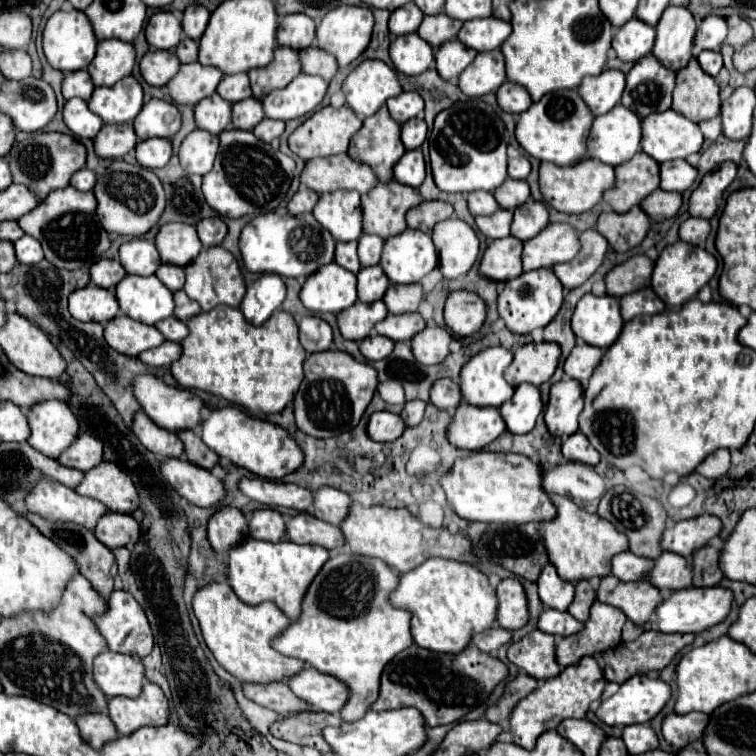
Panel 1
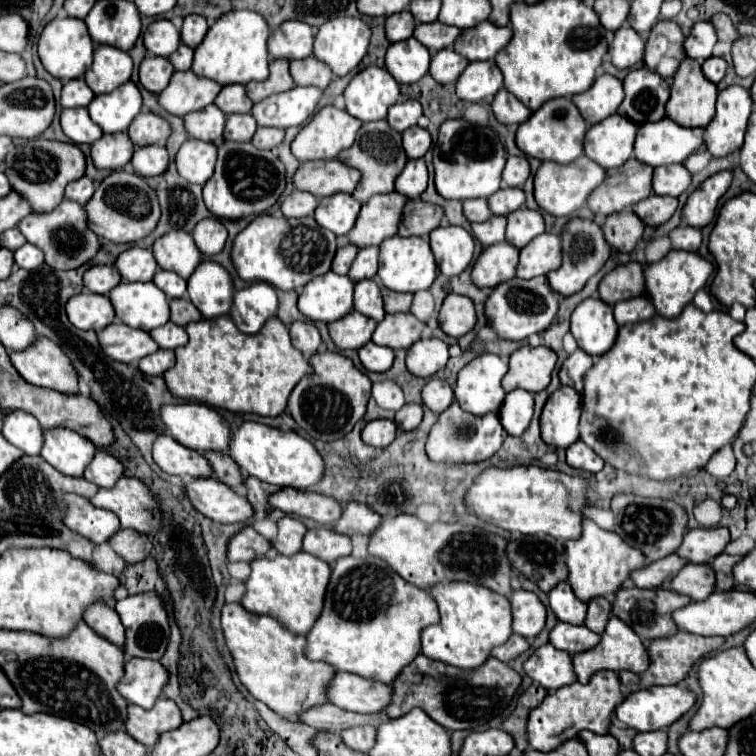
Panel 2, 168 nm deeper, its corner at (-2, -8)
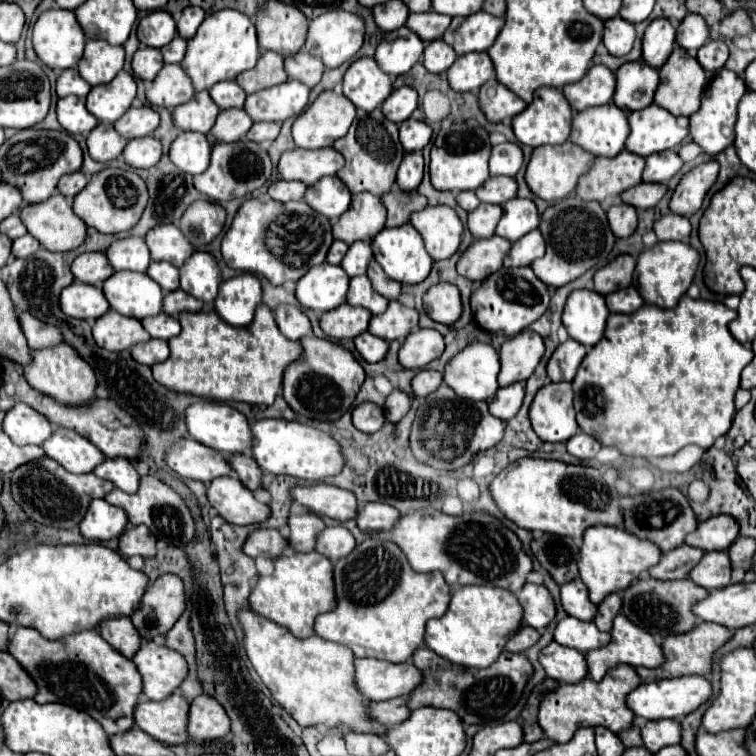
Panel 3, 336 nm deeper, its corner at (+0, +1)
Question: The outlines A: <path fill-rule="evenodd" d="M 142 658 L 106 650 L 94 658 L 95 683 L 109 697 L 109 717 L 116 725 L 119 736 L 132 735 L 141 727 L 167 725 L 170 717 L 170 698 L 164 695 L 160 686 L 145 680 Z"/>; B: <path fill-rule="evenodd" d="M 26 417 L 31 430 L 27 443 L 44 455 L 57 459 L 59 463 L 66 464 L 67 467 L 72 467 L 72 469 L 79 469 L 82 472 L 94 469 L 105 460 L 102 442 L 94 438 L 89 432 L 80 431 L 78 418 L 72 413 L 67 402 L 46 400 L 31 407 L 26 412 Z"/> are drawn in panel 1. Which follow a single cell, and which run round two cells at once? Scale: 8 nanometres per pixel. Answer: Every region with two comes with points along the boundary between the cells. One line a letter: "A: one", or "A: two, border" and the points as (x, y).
A: two, border (145, 680), (137, 697), (119, 695), (109, 698)
B: two, border (81, 432), (69, 446), (57, 458)

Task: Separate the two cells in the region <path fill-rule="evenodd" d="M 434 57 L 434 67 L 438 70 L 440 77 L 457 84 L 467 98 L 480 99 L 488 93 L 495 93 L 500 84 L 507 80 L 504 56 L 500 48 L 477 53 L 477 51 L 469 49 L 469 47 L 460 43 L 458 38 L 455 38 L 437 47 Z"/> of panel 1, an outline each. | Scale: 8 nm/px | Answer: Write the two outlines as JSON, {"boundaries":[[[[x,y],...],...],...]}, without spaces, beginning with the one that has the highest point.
{"boundaries":[[[[458,38],[451,39],[435,49],[434,67],[442,79],[457,84],[460,74],[470,65],[476,54],[477,51],[460,43]]],[[[497,48],[476,54],[473,61],[462,71],[457,85],[467,98],[481,98],[495,93],[507,80],[504,56]]]]}

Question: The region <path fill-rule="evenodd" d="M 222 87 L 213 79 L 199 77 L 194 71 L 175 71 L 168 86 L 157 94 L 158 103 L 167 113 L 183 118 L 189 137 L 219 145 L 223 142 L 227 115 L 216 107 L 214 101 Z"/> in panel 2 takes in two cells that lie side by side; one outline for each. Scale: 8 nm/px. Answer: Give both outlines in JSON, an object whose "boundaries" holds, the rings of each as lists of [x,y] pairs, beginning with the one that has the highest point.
{"boundaries":[[[[175,71],[170,83],[157,94],[158,103],[167,113],[184,118],[214,104],[223,85],[199,77],[194,71]]],[[[216,104],[194,111],[183,118],[188,136],[219,145],[223,142],[227,115]]]]}

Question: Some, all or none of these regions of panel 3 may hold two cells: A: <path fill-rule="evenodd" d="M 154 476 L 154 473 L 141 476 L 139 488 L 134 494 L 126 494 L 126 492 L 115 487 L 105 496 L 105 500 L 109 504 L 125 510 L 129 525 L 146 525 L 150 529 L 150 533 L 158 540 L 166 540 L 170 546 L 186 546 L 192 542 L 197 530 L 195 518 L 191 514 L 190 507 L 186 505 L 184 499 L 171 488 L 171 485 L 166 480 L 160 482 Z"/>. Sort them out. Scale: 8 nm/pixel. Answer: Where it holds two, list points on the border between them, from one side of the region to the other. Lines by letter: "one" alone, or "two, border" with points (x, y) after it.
A: one

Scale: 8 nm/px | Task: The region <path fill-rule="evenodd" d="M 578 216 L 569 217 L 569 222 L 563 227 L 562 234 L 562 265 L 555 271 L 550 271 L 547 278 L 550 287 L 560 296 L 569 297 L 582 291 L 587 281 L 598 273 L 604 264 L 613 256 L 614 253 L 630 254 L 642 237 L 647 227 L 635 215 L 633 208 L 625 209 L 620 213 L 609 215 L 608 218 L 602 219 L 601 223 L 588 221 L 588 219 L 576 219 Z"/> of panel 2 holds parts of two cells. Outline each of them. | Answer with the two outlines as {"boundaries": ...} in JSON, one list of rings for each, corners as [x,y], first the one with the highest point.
{"boundaries":[[[[633,208],[609,215],[608,218],[602,219],[600,226],[604,240],[614,253],[620,254],[630,254],[638,248],[636,243],[640,241],[644,230],[647,231],[647,227],[638,215],[635,215]]],[[[578,216],[569,217],[569,222],[563,227],[562,234],[562,265],[555,271],[550,271],[547,278],[550,287],[560,296],[569,297],[582,291],[587,281],[598,273],[604,264],[613,256],[613,251],[604,235],[600,223],[588,219],[576,219]]]]}

